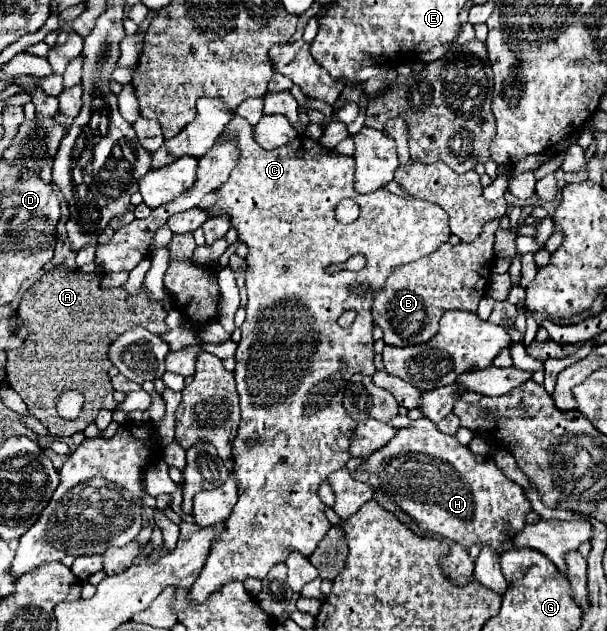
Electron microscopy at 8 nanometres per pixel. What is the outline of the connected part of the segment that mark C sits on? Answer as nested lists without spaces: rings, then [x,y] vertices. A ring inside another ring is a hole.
[[[235,116],[227,126],[225,130],[221,132],[221,136],[217,138],[217,142],[223,142],[223,140],[235,140],[237,144],[237,150],[239,150],[239,160],[231,172],[231,178],[217,190],[219,198],[217,202],[205,210],[207,218],[213,218],[213,216],[227,216],[231,220],[231,226],[237,230],[237,236],[239,240],[249,248],[249,254],[247,254],[247,272],[245,272],[245,278],[247,278],[247,320],[243,322],[241,326],[241,342],[237,346],[237,352],[235,352],[235,360],[237,360],[237,366],[235,366],[235,382],[237,382],[237,394],[239,394],[239,402],[241,402],[241,424],[239,424],[239,432],[233,440],[233,468],[231,472],[235,474],[235,480],[237,480],[237,488],[239,488],[239,500],[231,512],[231,516],[225,520],[225,526],[223,526],[223,532],[217,534],[213,538],[213,544],[211,544],[211,552],[207,556],[207,562],[201,570],[201,574],[197,576],[195,584],[191,586],[189,590],[189,600],[193,604],[201,604],[205,602],[213,592],[217,592],[217,588],[221,588],[223,584],[227,582],[233,582],[233,580],[247,580],[247,578],[257,578],[257,580],[263,580],[269,570],[279,564],[279,562],[285,562],[289,552],[299,552],[303,556],[311,556],[313,550],[317,548],[317,544],[321,542],[321,538],[327,534],[327,530],[331,528],[331,522],[327,520],[325,516],[325,504],[321,502],[317,490],[323,482],[327,482],[329,474],[335,472],[335,470],[341,470],[345,468],[347,460],[351,458],[351,452],[349,452],[349,446],[351,446],[351,438],[355,434],[355,428],[357,428],[357,422],[345,412],[343,408],[343,392],[345,392],[345,384],[351,380],[353,374],[367,374],[367,376],[373,376],[375,372],[375,366],[373,366],[373,358],[375,358],[375,350],[373,350],[373,318],[371,318],[371,298],[373,294],[377,294],[377,290],[383,288],[387,276],[391,270],[395,270],[397,266],[405,264],[405,262],[413,262],[421,256],[427,256],[429,252],[435,252],[443,242],[449,240],[451,236],[451,230],[449,230],[449,216],[445,214],[443,208],[427,202],[427,200],[409,200],[409,198],[401,198],[401,196],[395,196],[387,190],[377,190],[373,194],[357,194],[355,188],[353,188],[353,158],[349,156],[343,156],[343,154],[337,154],[333,150],[327,150],[321,142],[305,136],[305,134],[299,134],[297,140],[291,140],[289,144],[281,146],[281,148],[275,148],[275,150],[263,150],[255,138],[253,138],[253,130],[251,130],[251,124],[241,118],[241,116]],[[343,198],[351,198],[359,204],[359,218],[351,224],[341,224],[337,218],[335,218],[335,208],[337,204],[343,200]],[[353,254],[361,254],[365,258],[365,268],[359,270],[359,272],[349,272],[349,270],[343,270],[339,274],[327,274],[325,268],[331,266],[331,264],[341,264],[341,262],[347,262]],[[349,284],[367,284],[369,290],[365,290],[363,296],[357,296],[353,294],[351,290],[347,290]],[[345,310],[355,310],[357,312],[357,318],[351,326],[347,328],[341,328],[337,324],[339,316],[345,312]]]

